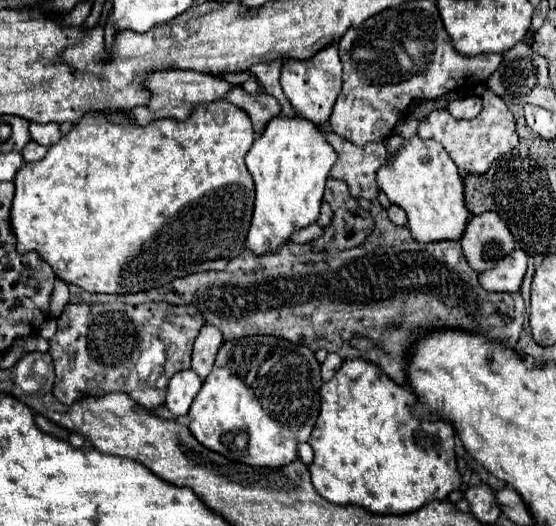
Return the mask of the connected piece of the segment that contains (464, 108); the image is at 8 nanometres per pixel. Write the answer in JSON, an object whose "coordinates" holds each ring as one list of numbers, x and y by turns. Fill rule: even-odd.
{"coordinates":[[472,95,472,97,464,97,464,99,456,99,448,105,448,111,456,117,456,119,472,119,476,117,476,113,482,111,482,99]]}

